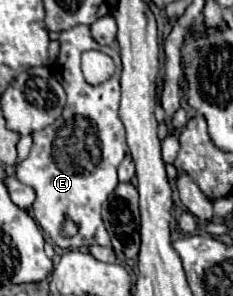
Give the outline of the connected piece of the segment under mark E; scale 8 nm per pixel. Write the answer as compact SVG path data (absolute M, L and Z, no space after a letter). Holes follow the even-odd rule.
M77 25L69 31L59 33L59 43L61 43L61 53L57 57L59 65L59 81L67 93L67 105L63 107L61 117L51 123L49 127L35 131L33 133L33 147L27 159L17 163L17 179L29 187L35 189L37 199L31 207L33 219L39 223L39 227L47 233L47 237L61 249L87 249L89 245L109 245L109 233L105 229L105 223L101 219L101 205L109 197L109 193L115 191L117 187L117 167L127 155L127 143L125 143L125 129L119 121L119 73L121 73L121 59L119 53L111 47L101 47L93 37L87 25ZM87 49L101 49L107 51L107 55L115 61L115 73L111 79L107 79L101 85L89 85L83 79L79 59L81 53ZM69 217L79 225L79 233L71 239L61 235L61 223L63 219Z

